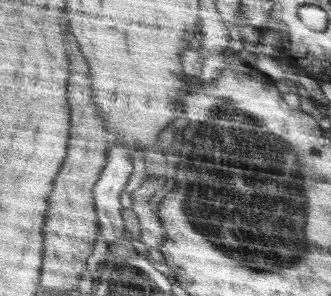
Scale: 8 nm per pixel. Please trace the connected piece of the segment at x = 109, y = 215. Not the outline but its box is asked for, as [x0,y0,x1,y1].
[96,140,134,244]

